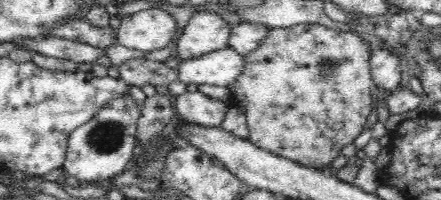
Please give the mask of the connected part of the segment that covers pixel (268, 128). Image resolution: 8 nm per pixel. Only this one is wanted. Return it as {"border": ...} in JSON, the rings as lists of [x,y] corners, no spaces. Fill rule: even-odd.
{"border":[[[315,23],[294,24],[287,28],[269,27],[257,48],[246,53],[243,57],[242,70],[239,72],[240,76],[237,76],[235,81],[230,82],[227,86],[229,92],[233,95],[235,106],[241,107],[245,113],[247,126],[249,127],[248,142],[255,144],[258,148],[271,152],[275,156],[291,160],[302,167],[313,168],[315,170],[330,169],[332,161],[342,155],[343,148],[354,144],[355,138],[365,130],[365,124],[367,124],[369,115],[371,115],[371,111],[375,107],[376,92],[369,64],[370,47],[366,41],[363,41],[361,37],[358,37],[352,31],[335,30]]]}

